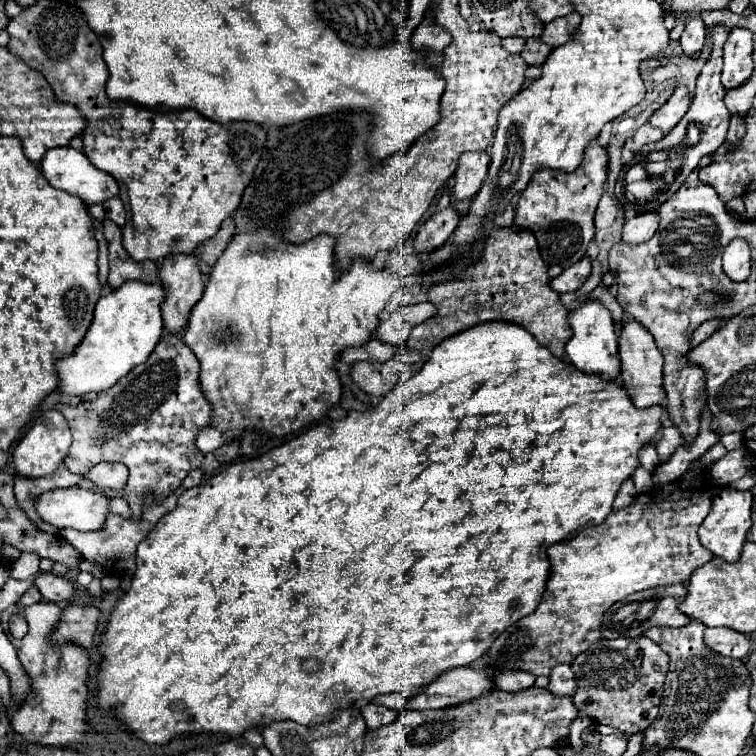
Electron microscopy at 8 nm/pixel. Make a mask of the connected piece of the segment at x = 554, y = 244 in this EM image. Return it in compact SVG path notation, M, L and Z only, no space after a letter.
M595 141L585 151L583 163L573 173L561 173L553 169L541 169L533 175L529 187L519 195L515 225L535 235L541 257L549 265L571 267L585 257L587 245L595 235L595 209L603 195L603 183L607 179L607 151Z

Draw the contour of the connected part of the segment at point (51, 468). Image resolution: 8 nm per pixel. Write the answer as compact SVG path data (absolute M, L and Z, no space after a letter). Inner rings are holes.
M55 409L45 411L31 425L27 435L19 441L19 445L13 449L13 453L15 453L15 465L13 465L15 473L19 477L25 477L25 479L29 479L29 477L31 479L45 477L45 475L55 473L57 467L63 463L69 445L71 445L71 431L69 431L69 425L65 423L65 417L59 411L55 411Z

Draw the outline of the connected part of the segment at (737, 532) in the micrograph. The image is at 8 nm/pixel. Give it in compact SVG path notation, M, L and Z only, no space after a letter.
M723 489L713 499L711 511L699 527L699 539L701 539L701 545L707 547L715 557L721 557L721 559L733 563L741 557L741 547L745 543L745 535L749 529L751 529L751 493Z

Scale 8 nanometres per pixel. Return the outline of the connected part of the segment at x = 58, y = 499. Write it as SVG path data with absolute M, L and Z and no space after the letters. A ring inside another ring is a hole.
M73 487L43 493L35 507L43 521L59 529L71 527L77 531L99 531L111 513L109 501L111 499L101 491Z

